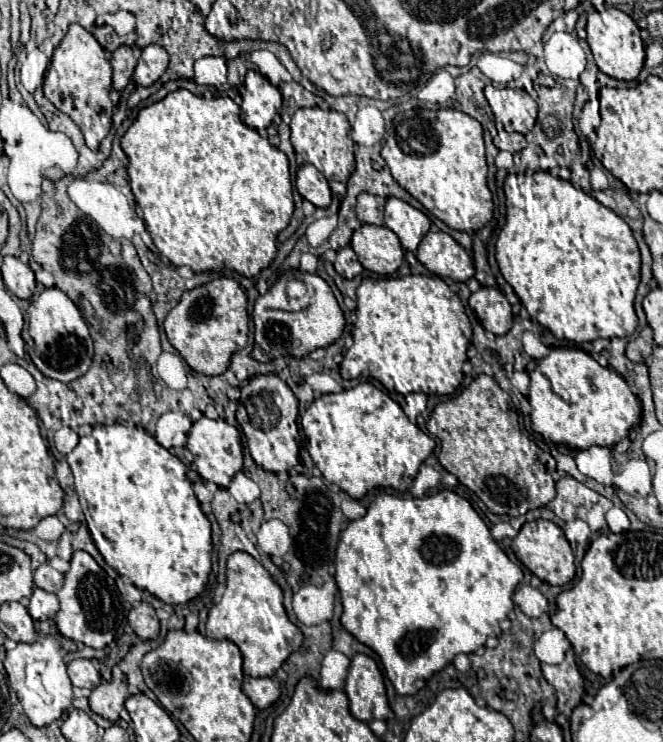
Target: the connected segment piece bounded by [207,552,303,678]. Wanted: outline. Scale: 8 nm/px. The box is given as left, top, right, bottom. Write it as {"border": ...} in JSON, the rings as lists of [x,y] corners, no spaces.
{"border":[[[235,552],[227,560],[227,588],[221,602],[209,610],[207,636],[235,642],[243,654],[243,672],[255,678],[275,676],[281,664],[303,642],[301,630],[287,618],[281,588],[259,560],[243,552]]]}

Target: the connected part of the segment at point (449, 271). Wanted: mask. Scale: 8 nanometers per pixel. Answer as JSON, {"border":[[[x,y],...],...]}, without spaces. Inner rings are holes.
{"border":[[[429,232],[419,248],[417,260],[439,278],[451,278],[455,282],[467,282],[473,278],[475,268],[467,250],[445,232]]]}

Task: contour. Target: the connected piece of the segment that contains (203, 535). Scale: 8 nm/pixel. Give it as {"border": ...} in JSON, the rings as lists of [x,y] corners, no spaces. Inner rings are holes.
{"border":[[[97,424],[91,434],[81,436],[79,444],[67,454],[67,462],[73,470],[77,496],[84,504],[92,540],[113,570],[165,604],[185,604],[203,592],[211,574],[211,524],[199,506],[185,464],[177,456],[165,450],[143,428]]]}

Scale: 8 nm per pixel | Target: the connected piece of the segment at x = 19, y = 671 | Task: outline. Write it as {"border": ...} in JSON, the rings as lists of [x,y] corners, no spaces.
{"border":[[[45,636],[43,642],[33,644],[17,644],[7,652],[5,670],[11,688],[15,690],[19,702],[25,708],[33,726],[47,726],[57,720],[73,702],[71,680],[67,674],[65,656],[67,652],[61,648],[55,636]]]}

